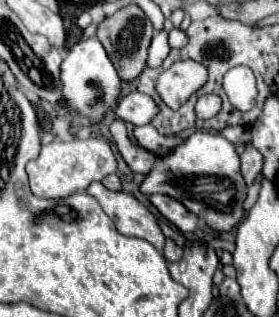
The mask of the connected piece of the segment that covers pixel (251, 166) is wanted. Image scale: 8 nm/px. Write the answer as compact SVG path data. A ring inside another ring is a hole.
M246 145L240 155L240 171L242 171L242 177L248 187L254 183L254 179L262 171L262 155L252 145Z

